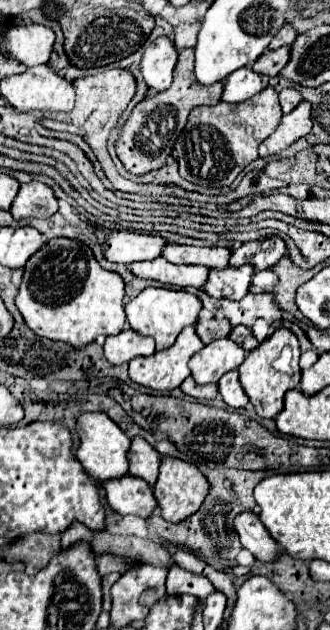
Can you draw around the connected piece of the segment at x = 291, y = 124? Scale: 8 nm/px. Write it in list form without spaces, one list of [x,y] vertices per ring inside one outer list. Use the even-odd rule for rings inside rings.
[[[307,101],[299,103],[291,113],[283,115],[279,127],[259,145],[259,157],[267,157],[287,149],[297,139],[305,137],[313,127],[311,121],[311,105]]]

